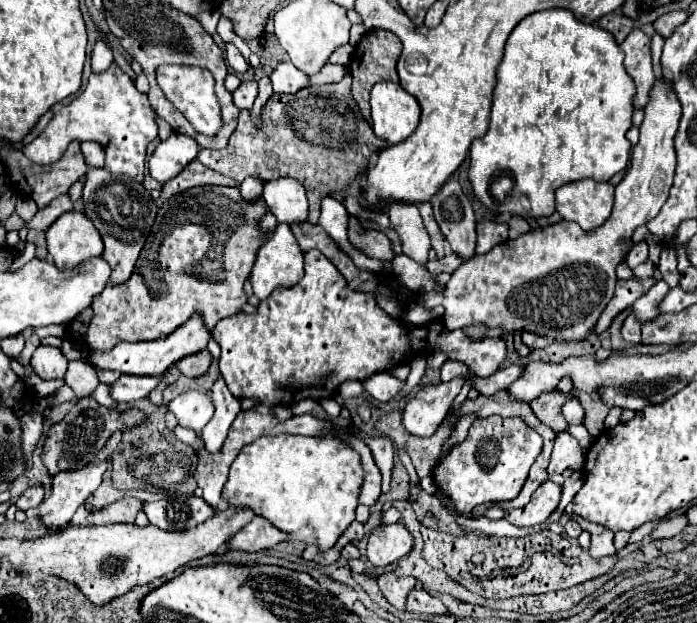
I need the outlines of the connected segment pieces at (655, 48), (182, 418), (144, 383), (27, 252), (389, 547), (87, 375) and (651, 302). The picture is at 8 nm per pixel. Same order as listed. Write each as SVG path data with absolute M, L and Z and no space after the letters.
M655 33L651 39L651 57L652 57L652 64L653 64L653 71L655 74L656 79L662 78L662 70L661 70L661 55L662 49L665 43L665 39Z
M189 390L189 392L179 394L175 400L171 400L167 404L167 408L177 416L179 426L191 428L197 434L201 434L201 430L205 428L205 424L213 416L211 396L197 392L197 390Z
M123 374L115 384L111 384L111 394L115 402L133 402L139 398L147 398L161 382L165 374L161 376L131 376Z
M25 241L25 248L22 255L14 260L9 270L10 271L18 270L19 268L21 268L21 266L25 265L27 262L33 259L35 257L35 250L36 248L33 243Z
M403 522L379 524L367 542L367 558L373 566L387 566L413 550L415 538Z
M71 360L69 362L69 370L65 374L65 382L73 388L73 392L83 398L95 392L95 388L99 386L99 376L97 376L97 368L93 364L87 364L85 360Z
M659 280L655 286L651 286L651 290L631 306L631 310L637 314L637 320L639 322L647 322L653 316L657 316L659 314L657 306L659 306L659 302L663 300L663 296L667 292L669 292L669 286L667 286L665 280Z

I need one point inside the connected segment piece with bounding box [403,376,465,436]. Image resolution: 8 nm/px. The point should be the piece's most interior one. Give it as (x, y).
(426, 411)

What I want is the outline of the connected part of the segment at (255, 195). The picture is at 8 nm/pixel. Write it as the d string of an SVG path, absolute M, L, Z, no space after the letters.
M253 176L245 178L245 180L241 182L241 186L239 186L243 200L255 202L255 200L263 198L263 186L265 186L265 182L263 182L261 178L253 178Z

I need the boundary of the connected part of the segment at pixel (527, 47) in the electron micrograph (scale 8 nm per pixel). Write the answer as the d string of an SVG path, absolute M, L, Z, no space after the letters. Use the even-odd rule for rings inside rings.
M559 8L559 10L543 10L543 12L535 12L527 18L523 18L515 30L511 32L507 44L505 44L505 56L503 62L499 64L497 70L497 86L495 86L495 96L493 96L493 108L491 108L491 122L489 122L489 130L483 138L475 138L471 144L471 168L469 168L469 180L473 184L475 196L491 210L495 212L511 212L511 214L519 214L525 216L529 212L529 204L537 204L537 216L549 216L555 212L555 190L567 182L573 180L581 180L581 178L593 178L595 182L607 182L611 176L615 176L617 172L621 172L627 162L629 162L629 154L631 154L631 142L627 140L627 130L631 128L631 112L633 112L633 94L635 94L635 84L631 80L631 76L625 72L623 66L623 50L619 48L615 36L609 30L603 30L595 24L585 24L579 22L573 12ZM495 174L509 174L515 180L513 190L509 192L509 196L503 202L497 202L491 194L491 182Z

